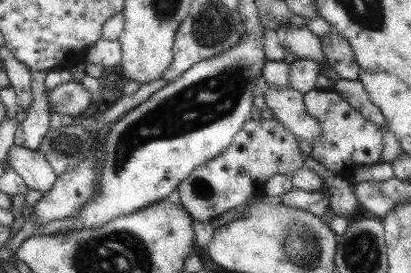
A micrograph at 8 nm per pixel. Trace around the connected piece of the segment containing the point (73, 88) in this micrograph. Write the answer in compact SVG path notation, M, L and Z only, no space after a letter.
M71 81L50 93L55 111L64 116L81 116L92 103L91 95L80 82Z

